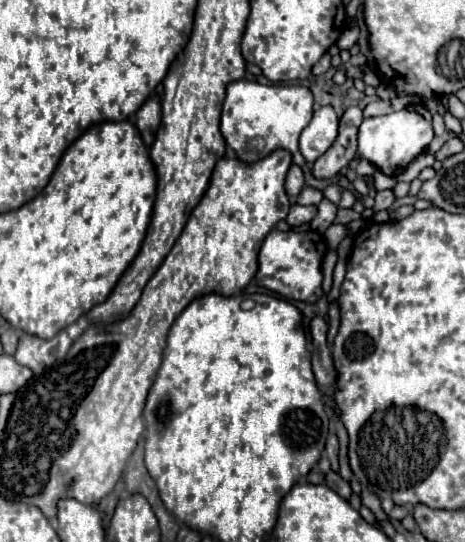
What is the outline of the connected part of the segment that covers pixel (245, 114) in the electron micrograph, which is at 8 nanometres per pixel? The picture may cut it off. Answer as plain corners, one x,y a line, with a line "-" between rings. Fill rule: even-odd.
235,80
227,84
227,96
223,102
221,116
221,132
225,136
227,146
247,162
263,158
271,154
275,148
287,148
293,154
293,162
301,166
305,183
308,186
324,190
329,185
340,186
344,190
354,191
353,184
346,176
336,175
327,180
319,180
312,175
306,160
299,152
299,134
309,124
313,116
313,94
309,88
299,84
281,84
281,86
265,86
253,80
-
261,138
263,148
253,148
253,140

